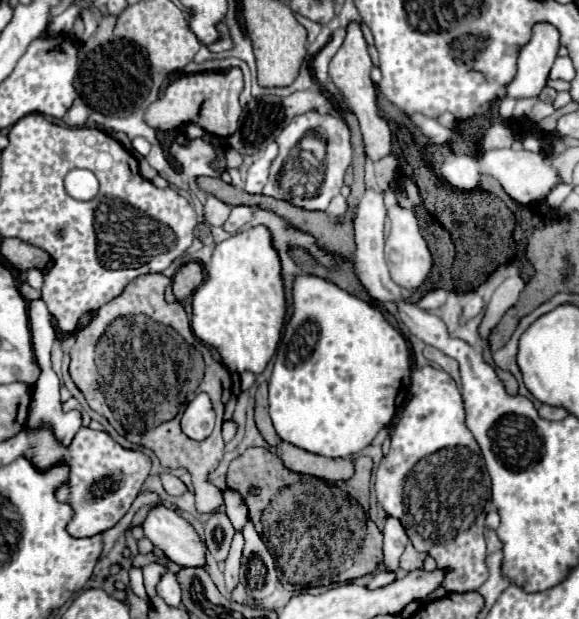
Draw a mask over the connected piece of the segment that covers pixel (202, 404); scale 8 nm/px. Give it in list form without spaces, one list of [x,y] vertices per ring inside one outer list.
[[[200,393],[185,408],[181,416],[181,430],[193,440],[205,440],[215,425],[215,412],[206,393]]]

